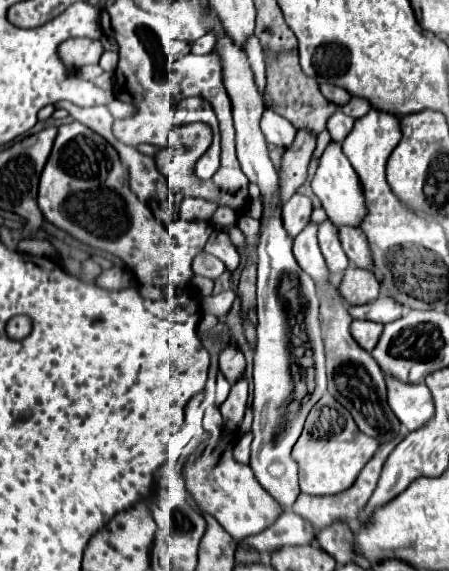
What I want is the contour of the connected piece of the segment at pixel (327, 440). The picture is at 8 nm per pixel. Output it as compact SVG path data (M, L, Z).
M323 395L311 409L305 421L305 429L291 453L299 465L301 493L333 495L347 491L355 483L363 467L371 461L377 447L379 443L373 437L359 433L353 417L343 409L343 405L333 399L333 395Z

